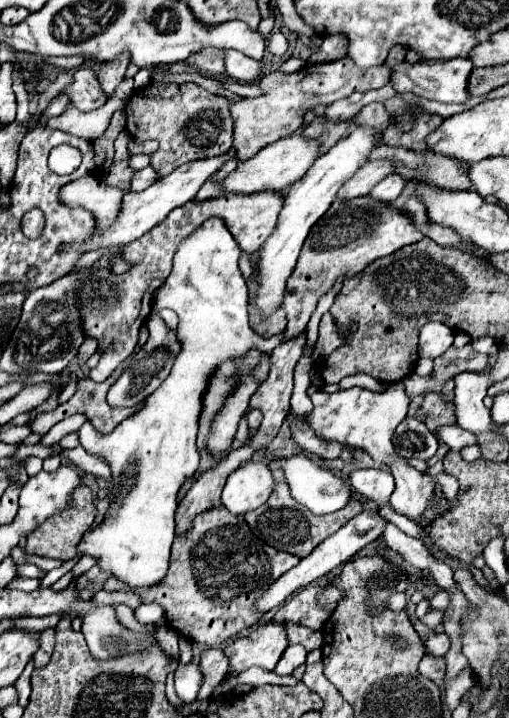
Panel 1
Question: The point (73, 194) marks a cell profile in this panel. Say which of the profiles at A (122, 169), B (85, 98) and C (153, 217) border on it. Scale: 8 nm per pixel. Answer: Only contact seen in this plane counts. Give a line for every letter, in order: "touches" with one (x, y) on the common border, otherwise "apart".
A: touches (111, 185)
B: apart
C: touches (114, 218)

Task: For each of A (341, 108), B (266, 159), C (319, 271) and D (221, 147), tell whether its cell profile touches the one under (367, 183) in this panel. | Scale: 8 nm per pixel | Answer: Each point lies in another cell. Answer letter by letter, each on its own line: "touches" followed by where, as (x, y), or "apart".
A: apart
B: apart
C: touches (352, 198)
D: apart

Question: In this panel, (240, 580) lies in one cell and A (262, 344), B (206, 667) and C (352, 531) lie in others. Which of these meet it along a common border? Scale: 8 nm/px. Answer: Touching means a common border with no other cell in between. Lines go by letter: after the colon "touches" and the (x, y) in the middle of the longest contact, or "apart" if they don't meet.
A: touches (167, 569)
B: touches (214, 645)
C: touches (269, 587)

